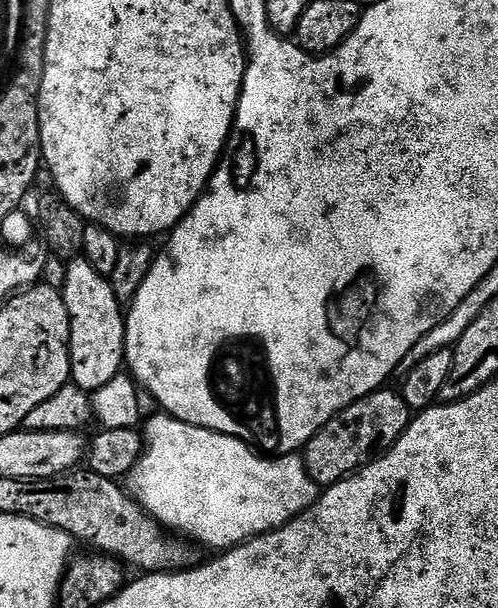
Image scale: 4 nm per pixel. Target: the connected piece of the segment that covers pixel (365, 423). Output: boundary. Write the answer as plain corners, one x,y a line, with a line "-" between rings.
381,388
367,394
362,400
350,404
342,412
333,416
307,444
302,457
309,476
316,481
317,487
327,488
341,482
348,475
359,472
374,458
380,457
406,432
408,423
414,417
412,407
406,404
403,393
396,394
389,388

